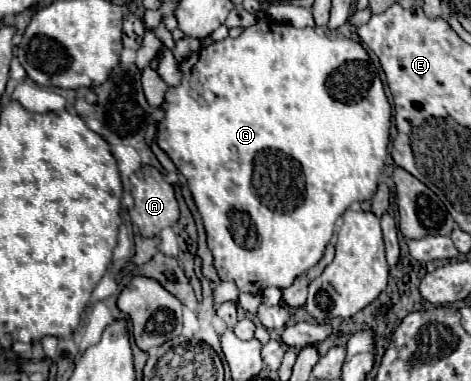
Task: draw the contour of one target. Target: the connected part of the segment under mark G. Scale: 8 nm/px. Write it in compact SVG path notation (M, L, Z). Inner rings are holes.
M270 16L260 18L256 24L246 28L238 38L226 38L222 42L214 42L206 48L200 48L198 52L194 52L190 58L182 62L180 70L182 70L180 86L168 88L164 98L166 116L158 126L158 146L172 158L178 172L186 178L188 188L194 194L194 202L198 206L198 212L202 216L202 222L208 234L208 246L214 254L214 266L218 270L218 276L222 280L236 282L240 292L260 294L268 286L288 288L302 272L312 268L322 258L324 248L332 238L334 224L344 214L344 210L352 202L364 202L376 194L378 170L382 172L384 160L388 156L390 112L392 112L390 102L384 94L382 80L378 78L376 68L360 42L354 42L342 36L328 38L326 34L316 32L314 28L298 30L290 24L274 22L270 20ZM318 196L324 196L326 208L322 208L322 202L318 202Z

